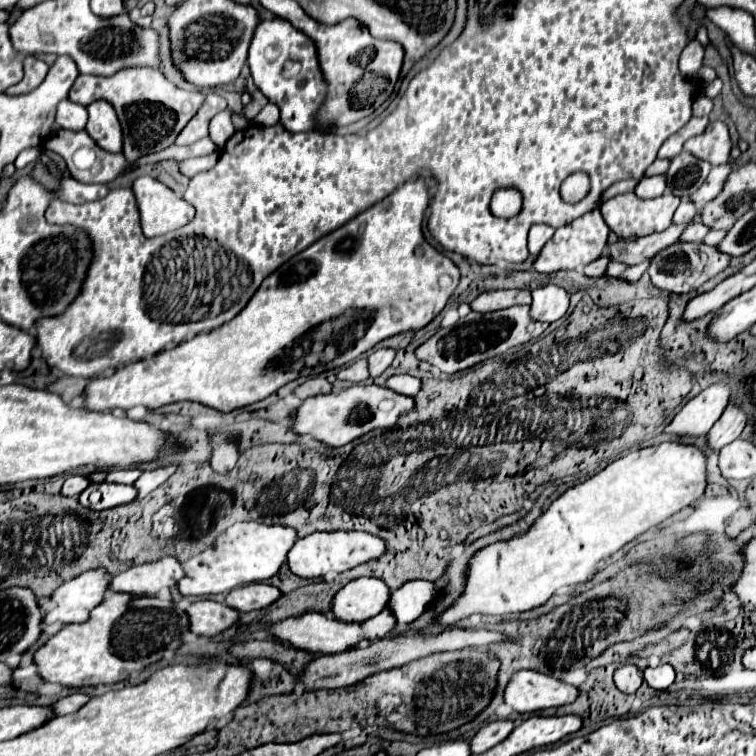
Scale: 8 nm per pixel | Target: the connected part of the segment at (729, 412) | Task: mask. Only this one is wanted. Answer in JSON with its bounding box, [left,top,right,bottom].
[708,402,746,450]

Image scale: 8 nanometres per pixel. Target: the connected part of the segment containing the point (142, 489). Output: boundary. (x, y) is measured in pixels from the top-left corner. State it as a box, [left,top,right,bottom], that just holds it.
[136,462,178,498]

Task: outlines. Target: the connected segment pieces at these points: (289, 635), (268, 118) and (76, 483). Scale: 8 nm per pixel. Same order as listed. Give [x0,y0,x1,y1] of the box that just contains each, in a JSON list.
[[268,608,396,654],[255,104,278,126],[62,476,90,496]]

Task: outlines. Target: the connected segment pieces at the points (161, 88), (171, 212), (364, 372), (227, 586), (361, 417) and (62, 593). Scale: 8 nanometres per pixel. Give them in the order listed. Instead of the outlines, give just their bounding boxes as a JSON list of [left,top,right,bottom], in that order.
[[68,68,204,162],[132,176,194,238],[338,358,368,382],[178,522,296,596],[292,384,414,448],[44,570,108,624]]

